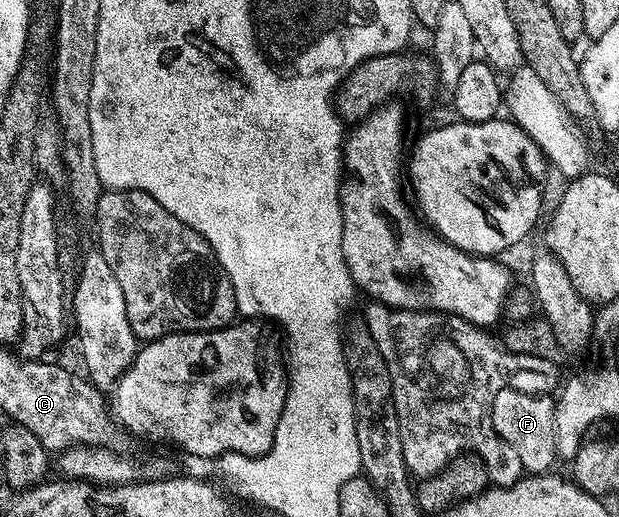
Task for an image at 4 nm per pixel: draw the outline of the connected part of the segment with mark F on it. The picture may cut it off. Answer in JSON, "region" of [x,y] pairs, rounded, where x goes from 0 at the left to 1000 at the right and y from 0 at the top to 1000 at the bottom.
{"region":[[[824,750],[806,756],[793,787],[792,810],[796,828],[826,865],[832,865],[847,913],[855,919],[885,915],[895,905],[893,892],[901,890],[897,865],[897,810],[892,766],[847,760]]]}

